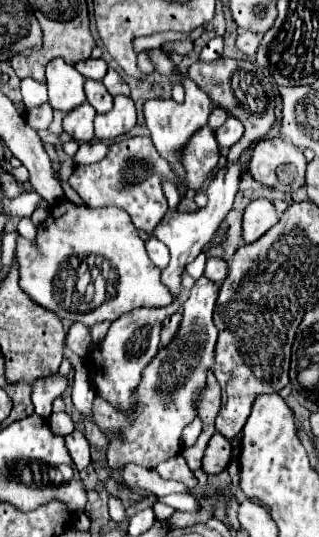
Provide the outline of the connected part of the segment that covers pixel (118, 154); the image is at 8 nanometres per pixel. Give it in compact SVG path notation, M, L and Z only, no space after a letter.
M129 137L117 143L109 145L107 155L91 165L75 167L73 175L69 177L69 185L77 191L77 195L89 205L89 207L119 207L129 213L133 219L133 225L137 231L143 231L149 235L145 241L149 259L155 267L165 269L169 265L169 249L165 243L161 243L153 231L161 223L163 215L167 213L167 197L163 193L163 179L169 179L171 183L177 183L177 175L171 167L171 163L161 157L151 143L151 137Z

